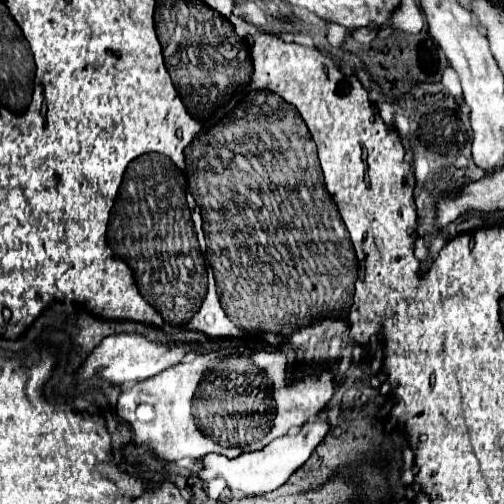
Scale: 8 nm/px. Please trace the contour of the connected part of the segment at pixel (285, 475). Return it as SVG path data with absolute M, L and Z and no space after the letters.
M318 416L314 422L318 422L318 426L302 426L298 434L294 436L282 436L274 442L270 442L268 446L264 446L258 452L250 452L250 454L242 454L234 460L226 458L226 456L218 456L218 454L208 454L206 458L202 458L202 470L200 470L200 478L204 482L210 482L214 478L224 478L226 484L240 494L268 494L276 488L280 488L284 482L288 482L288 478L306 464L306 460L312 456L312 452L316 450L316 446L328 436L330 432L330 422L326 416Z

